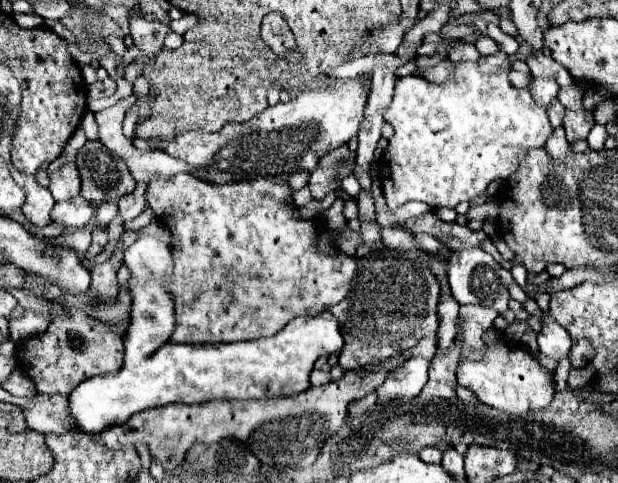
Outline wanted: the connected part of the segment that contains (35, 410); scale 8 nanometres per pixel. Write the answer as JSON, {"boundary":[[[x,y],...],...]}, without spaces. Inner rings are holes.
{"boundary":[[[35,395],[23,413],[27,425],[39,433],[75,431],[67,411],[67,397],[63,395]]]}

